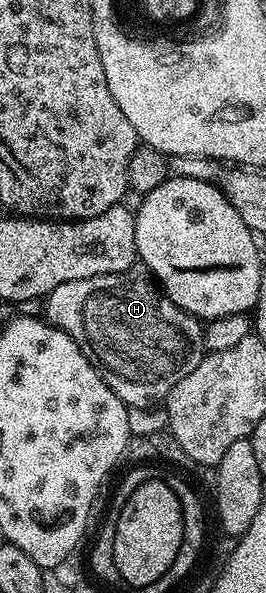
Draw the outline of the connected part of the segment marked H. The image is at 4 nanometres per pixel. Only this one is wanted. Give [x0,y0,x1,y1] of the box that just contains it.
[42,263,206,410]

